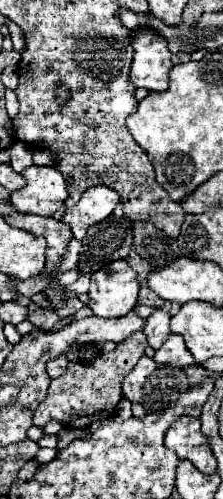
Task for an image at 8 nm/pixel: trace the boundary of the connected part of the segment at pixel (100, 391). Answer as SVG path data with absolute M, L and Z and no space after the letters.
M136 332L120 342L110 354L100 354L96 360L90 362L70 362L68 372L50 382L48 396L34 412L34 426L46 426L50 420L58 420L66 426L86 428L96 420L106 420L114 416L116 404L122 398L122 378L128 376L128 372L136 366L146 346L146 334Z

